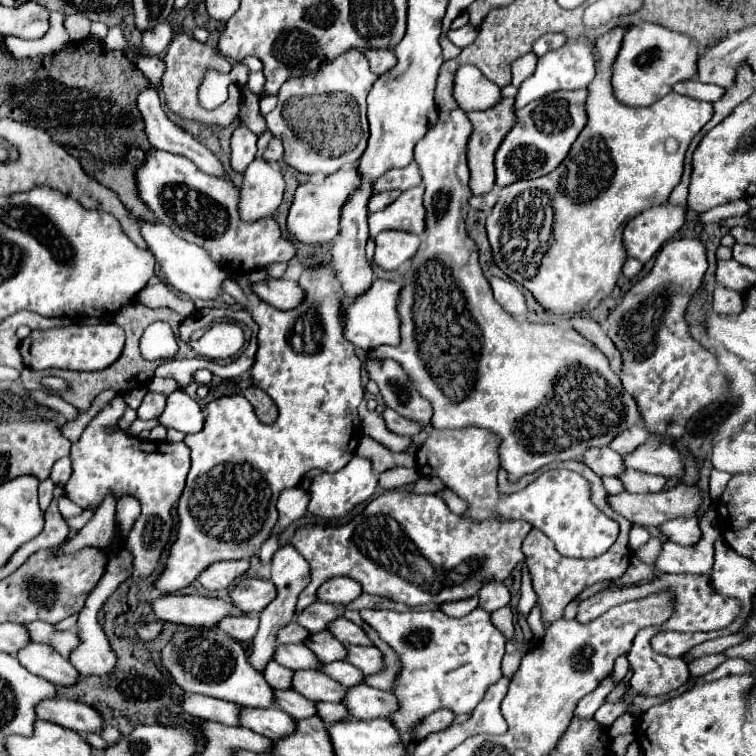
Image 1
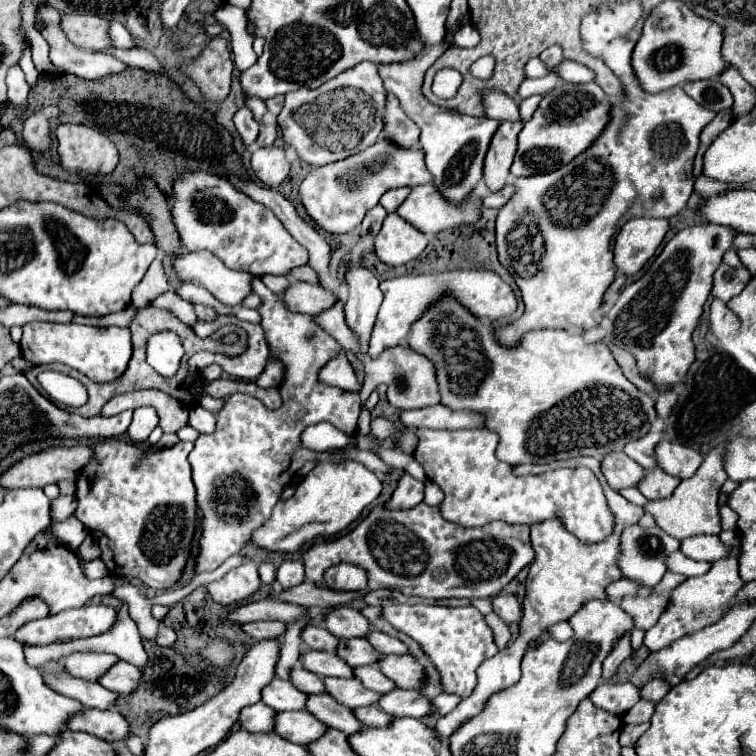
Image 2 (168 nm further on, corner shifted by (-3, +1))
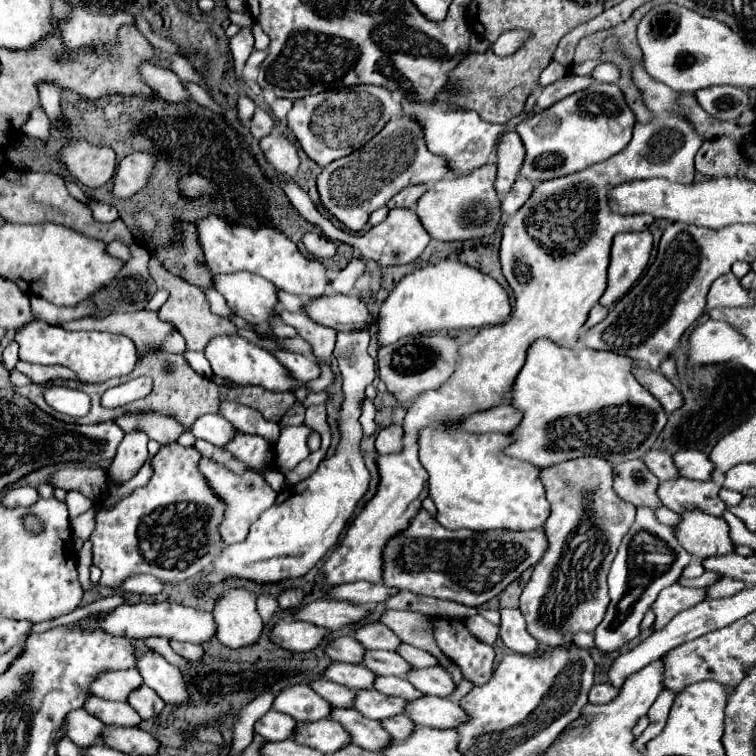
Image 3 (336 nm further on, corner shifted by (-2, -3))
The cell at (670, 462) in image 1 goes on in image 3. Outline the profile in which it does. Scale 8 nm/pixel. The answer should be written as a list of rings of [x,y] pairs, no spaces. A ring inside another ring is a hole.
[[[681,450],[673,454],[673,462],[677,464],[677,470],[681,476],[691,480],[709,480],[713,464],[709,462],[709,456],[701,450]]]

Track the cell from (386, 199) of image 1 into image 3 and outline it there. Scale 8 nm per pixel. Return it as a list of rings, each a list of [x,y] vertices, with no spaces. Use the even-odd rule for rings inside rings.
[[[419,184],[419,186],[407,186],[403,188],[399,194],[395,194],[389,202],[387,202],[387,208],[393,210],[393,208],[415,208],[417,200],[423,196],[423,192],[427,192],[427,186],[425,184]]]

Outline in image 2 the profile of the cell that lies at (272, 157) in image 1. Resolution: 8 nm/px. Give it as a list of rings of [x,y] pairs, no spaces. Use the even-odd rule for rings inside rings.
[[[262,120],[262,124],[260,124],[260,134],[258,134],[258,138],[256,138],[254,144],[256,144],[258,148],[262,148],[262,146],[272,146],[274,140],[276,140],[276,126]]]

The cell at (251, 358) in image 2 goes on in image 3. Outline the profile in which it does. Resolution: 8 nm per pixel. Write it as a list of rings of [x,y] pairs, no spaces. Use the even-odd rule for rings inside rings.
[[[215,336],[213,340],[209,340],[207,348],[205,348],[205,358],[209,360],[213,372],[225,380],[231,380],[233,384],[245,386],[261,386],[265,390],[273,390],[273,392],[285,392],[285,390],[297,390],[303,384],[293,380],[289,376],[289,372],[285,368],[281,368],[281,364],[269,356],[267,350],[257,348],[253,342],[245,340],[243,336]]]

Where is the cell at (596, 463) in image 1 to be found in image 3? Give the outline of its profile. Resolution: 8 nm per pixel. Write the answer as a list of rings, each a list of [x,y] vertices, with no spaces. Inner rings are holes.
[[[627,460],[613,468],[613,488],[617,496],[633,506],[659,508],[661,502],[655,494],[657,486],[659,480],[641,460]]]

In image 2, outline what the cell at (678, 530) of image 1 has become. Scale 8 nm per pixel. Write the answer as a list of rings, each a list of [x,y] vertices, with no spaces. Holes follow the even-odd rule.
[[[692,536],[690,540],[682,540],[680,550],[692,560],[704,560],[704,562],[722,560],[732,552],[732,548],[722,544],[718,536]]]

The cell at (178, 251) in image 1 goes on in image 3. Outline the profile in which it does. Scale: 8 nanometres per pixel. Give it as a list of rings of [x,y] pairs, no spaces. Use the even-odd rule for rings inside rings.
[[[253,272],[213,276],[213,288],[227,300],[233,314],[251,324],[263,324],[275,318],[277,288]]]

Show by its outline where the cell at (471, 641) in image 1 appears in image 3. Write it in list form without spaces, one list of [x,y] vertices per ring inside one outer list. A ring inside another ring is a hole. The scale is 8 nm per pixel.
[[[433,618],[433,634],[441,652],[461,668],[465,680],[473,682],[473,686],[489,682],[495,650],[475,638],[463,620]]]

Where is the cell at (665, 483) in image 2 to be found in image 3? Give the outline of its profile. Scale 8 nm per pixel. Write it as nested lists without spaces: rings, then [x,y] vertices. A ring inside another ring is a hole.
[[[677,478],[661,482],[657,488],[657,496],[661,504],[677,514],[687,510],[705,510],[707,514],[721,516],[725,512],[725,502],[717,496],[719,484],[713,480],[699,482],[689,478]]]

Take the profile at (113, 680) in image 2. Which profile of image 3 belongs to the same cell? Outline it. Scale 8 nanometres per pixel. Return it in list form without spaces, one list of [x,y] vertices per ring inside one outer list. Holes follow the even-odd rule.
[[[141,684],[141,688],[135,688],[131,694],[129,694],[129,704],[137,710],[137,714],[141,718],[153,718],[157,716],[161,710],[163,710],[163,700],[145,684]]]

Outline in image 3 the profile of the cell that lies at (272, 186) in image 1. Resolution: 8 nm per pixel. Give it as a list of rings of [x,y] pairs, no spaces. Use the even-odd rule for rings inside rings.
[[[265,136],[261,140],[261,150],[263,150],[267,164],[271,166],[275,174],[287,176],[287,178],[295,176],[297,166],[299,166],[299,156],[297,156],[297,148],[293,142],[289,142],[287,138]]]

